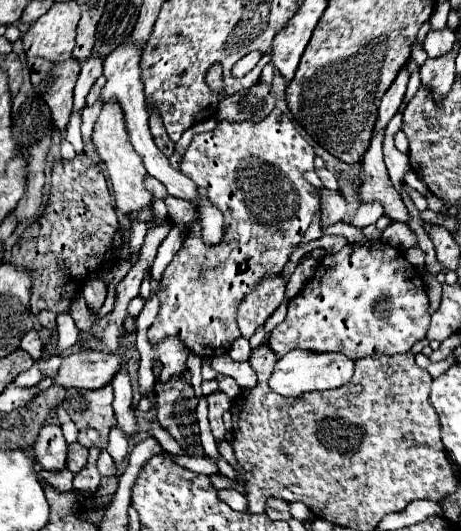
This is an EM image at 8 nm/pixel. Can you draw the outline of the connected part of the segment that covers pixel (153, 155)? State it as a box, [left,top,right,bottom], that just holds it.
[101,43,197,201]

